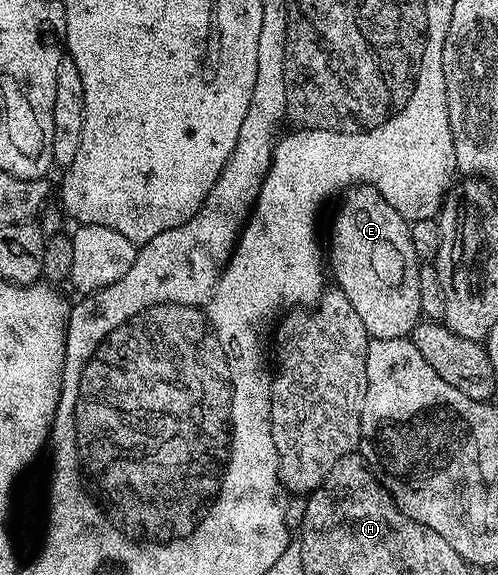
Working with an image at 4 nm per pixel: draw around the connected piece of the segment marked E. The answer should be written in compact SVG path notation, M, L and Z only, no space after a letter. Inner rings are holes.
M357 184L343 193L344 201L340 204L340 209L336 212L336 217L332 220L332 245L327 245L326 260L330 265L330 276L336 279L335 287L344 292L346 298L350 300L350 304L354 306L355 313L362 320L362 324L368 331L369 337L373 340L381 340L382 338L408 338L411 337L412 331L415 330L417 324L421 323L420 314L420 295L418 294L418 282L420 281L421 261L416 259L416 251L414 250L414 242L412 241L412 230L409 221L402 218L402 214L398 214L398 210L394 210L394 206L390 206L390 202L386 202L384 195L374 187L373 184Z

